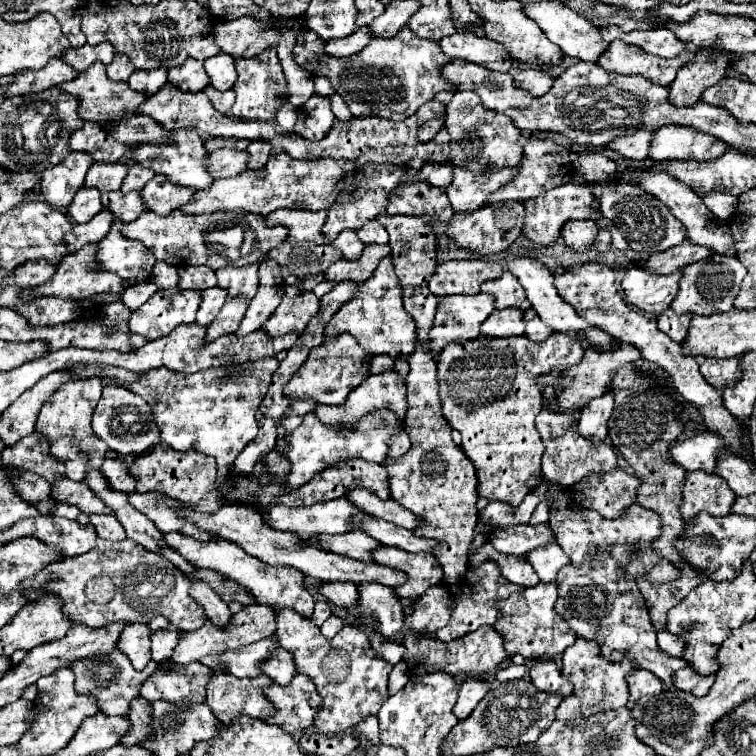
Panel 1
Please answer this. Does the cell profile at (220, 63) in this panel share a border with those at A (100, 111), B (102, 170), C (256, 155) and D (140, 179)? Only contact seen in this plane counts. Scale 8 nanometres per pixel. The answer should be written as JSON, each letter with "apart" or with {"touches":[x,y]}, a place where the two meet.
{"A":"apart","B":"apart","C":"apart","D":"apart"}

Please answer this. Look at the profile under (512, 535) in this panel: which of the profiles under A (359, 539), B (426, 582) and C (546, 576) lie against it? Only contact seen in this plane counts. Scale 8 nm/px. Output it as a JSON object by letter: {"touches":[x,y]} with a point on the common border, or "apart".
{"A":"apart","B":"apart","C":{"touches":[540,544]}}

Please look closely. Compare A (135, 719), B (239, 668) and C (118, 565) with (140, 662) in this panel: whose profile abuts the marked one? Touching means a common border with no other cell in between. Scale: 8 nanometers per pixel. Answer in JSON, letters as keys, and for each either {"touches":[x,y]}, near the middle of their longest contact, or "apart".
{"A":"apart","B":"apart","C":{"touches":[137,622]}}

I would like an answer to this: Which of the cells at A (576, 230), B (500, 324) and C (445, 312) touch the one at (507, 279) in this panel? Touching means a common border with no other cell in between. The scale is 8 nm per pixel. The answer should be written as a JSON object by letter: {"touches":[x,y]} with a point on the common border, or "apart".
{"A":"apart","B":{"touches":[510,307]},"C":{"touches":[491,297]}}

